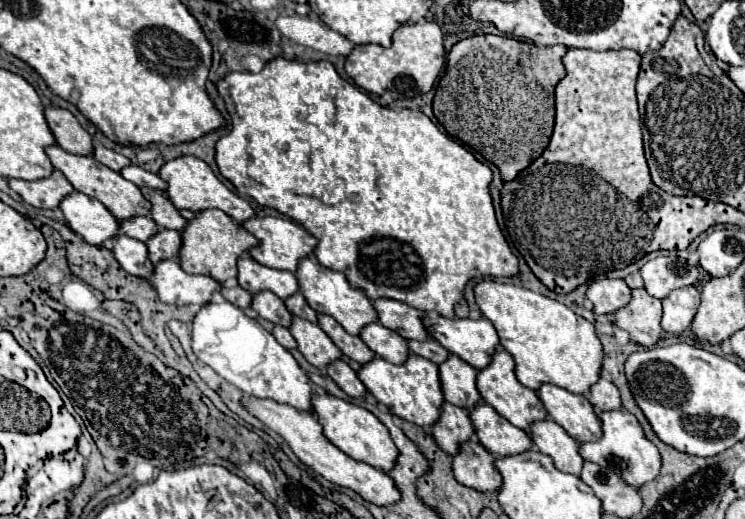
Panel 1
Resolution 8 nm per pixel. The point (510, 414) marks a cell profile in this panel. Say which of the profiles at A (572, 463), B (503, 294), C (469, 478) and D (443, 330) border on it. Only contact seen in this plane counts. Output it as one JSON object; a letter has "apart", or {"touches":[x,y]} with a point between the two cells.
{"A":{"touches":[535,421]},"B":{"touches":[514,370]},"C":"apart","D":{"touches":[490,358]}}

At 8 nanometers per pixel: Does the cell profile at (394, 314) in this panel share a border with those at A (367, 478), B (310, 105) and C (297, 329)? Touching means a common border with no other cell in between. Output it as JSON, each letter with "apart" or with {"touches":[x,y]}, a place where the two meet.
{"A":"apart","B":{"touches":[400,301]},"C":"apart"}

